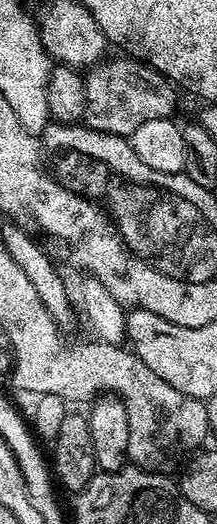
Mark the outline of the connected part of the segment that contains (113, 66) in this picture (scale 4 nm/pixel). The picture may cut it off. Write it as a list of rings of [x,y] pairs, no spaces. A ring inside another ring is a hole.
[[[119,56],[120,58],[105,57],[87,71],[84,80],[84,91],[86,92],[86,108],[84,109],[83,125],[90,130],[116,134],[119,138],[131,136],[140,124],[148,120],[173,117],[176,110],[176,94],[178,90],[173,83],[169,82],[163,74],[151,66],[131,57]]]

